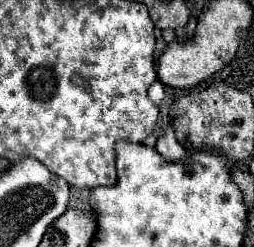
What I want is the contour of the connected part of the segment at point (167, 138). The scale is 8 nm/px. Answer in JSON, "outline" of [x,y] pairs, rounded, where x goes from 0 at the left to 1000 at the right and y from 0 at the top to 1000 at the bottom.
{"outline":[[[661,510],[646,526],[646,543],[622,559],[622,583],[614,583],[614,607],[669,656],[685,648],[717,648],[732,632],[724,599],[709,591],[709,575],[693,567],[693,534],[677,526],[677,510]]]}

